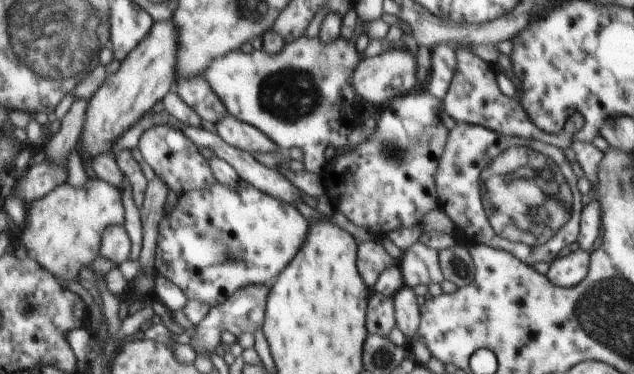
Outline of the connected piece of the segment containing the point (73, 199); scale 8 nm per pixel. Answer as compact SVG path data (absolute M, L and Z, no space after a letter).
M90 178L84 187L75 188L64 183L55 187L48 195L27 206L27 221L19 235L22 245L28 251L28 257L36 260L46 271L60 281L72 281L80 275L84 265L93 262L100 256L101 239L105 229L111 225L120 225L125 220L125 209L120 190L108 182Z

